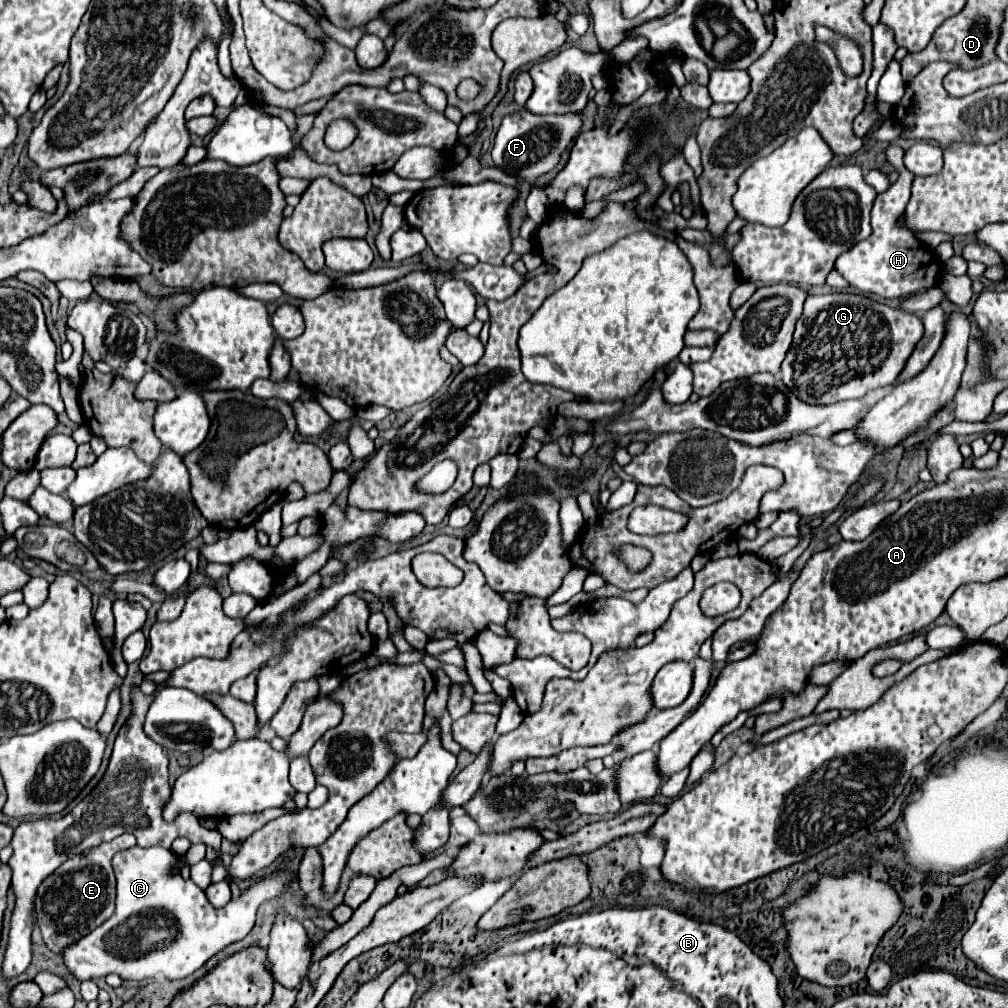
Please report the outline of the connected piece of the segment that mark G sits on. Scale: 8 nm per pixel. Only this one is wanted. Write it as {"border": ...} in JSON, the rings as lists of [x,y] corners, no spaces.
{"border":[[[860,294],[808,296],[788,352],[792,360],[782,364],[792,370],[784,376],[784,384],[808,404],[864,398],[870,390],[896,382],[922,336],[922,320],[912,312],[890,308]]]}

